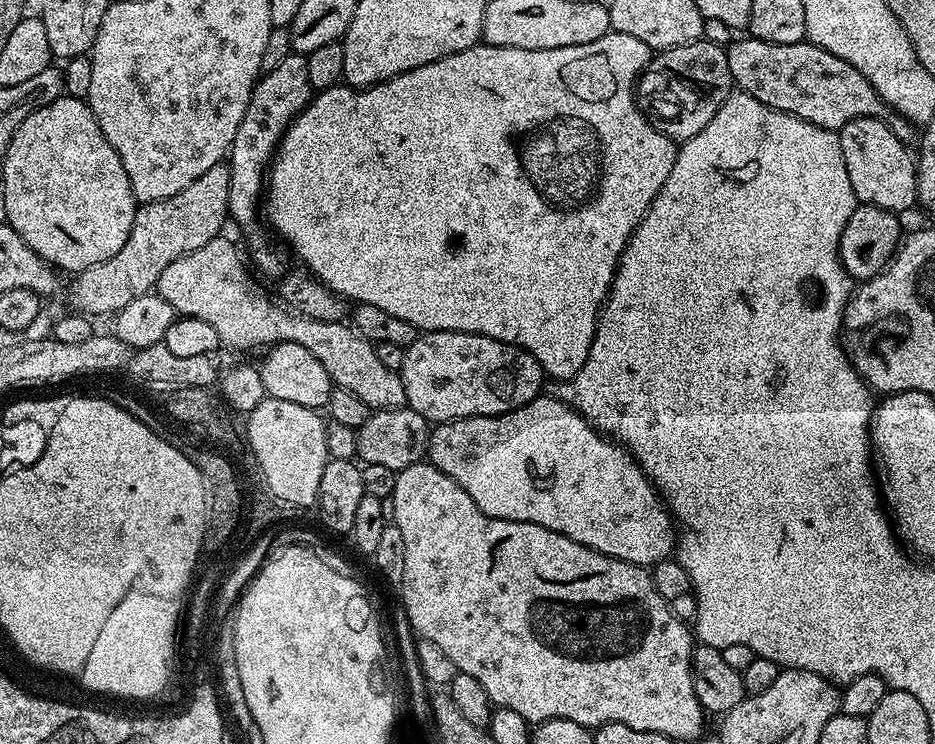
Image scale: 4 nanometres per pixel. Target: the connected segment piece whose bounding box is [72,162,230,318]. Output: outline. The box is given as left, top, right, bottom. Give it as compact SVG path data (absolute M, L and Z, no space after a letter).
M221 162L210 166L202 178L190 182L186 190L178 190L174 198L140 204L126 246L122 246L114 258L75 273L72 304L76 308L73 309L89 318L111 317L120 312L122 306L134 302L134 298L153 291L158 278L162 278L162 270L166 270L170 262L178 262L178 258L206 246L206 242L225 231L224 220L226 224L229 219L229 194L230 170L227 163Z

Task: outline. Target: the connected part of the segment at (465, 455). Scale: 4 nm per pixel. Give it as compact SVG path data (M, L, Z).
M541 394L534 397L530 403L504 412L501 416L471 416L461 420L447 420L444 424L435 425L428 437L427 459L435 468L442 470L442 474L454 478L454 482L458 482L458 486L462 486L462 490L466 490L466 494L470 494L470 498L474 498L474 506L478 506L478 510L482 510L482 514L486 514L490 518L546 526L546 530L554 530L590 550L598 550L610 558L618 558L631 564L651 566L660 560L669 559L676 547L678 529L672 519L672 513L668 511L667 504L664 503L647 474L641 470L636 459L632 457L631 452L624 445L617 444L615 440L597 432L592 425L584 421L583 416L579 416L573 410L570 404L565 404L555 395L552 396Z

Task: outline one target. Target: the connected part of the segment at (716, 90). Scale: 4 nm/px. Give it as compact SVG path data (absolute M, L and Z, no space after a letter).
M708 39L657 51L642 73L644 81L638 84L638 103L648 121L677 142L694 138L734 91L727 51Z

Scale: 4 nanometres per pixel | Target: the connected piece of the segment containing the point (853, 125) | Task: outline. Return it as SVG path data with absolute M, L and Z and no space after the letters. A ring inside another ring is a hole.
M879 116L854 118L838 131L846 174L859 203L897 214L916 204L916 161L913 153L908 153L909 145L896 137L887 122Z

